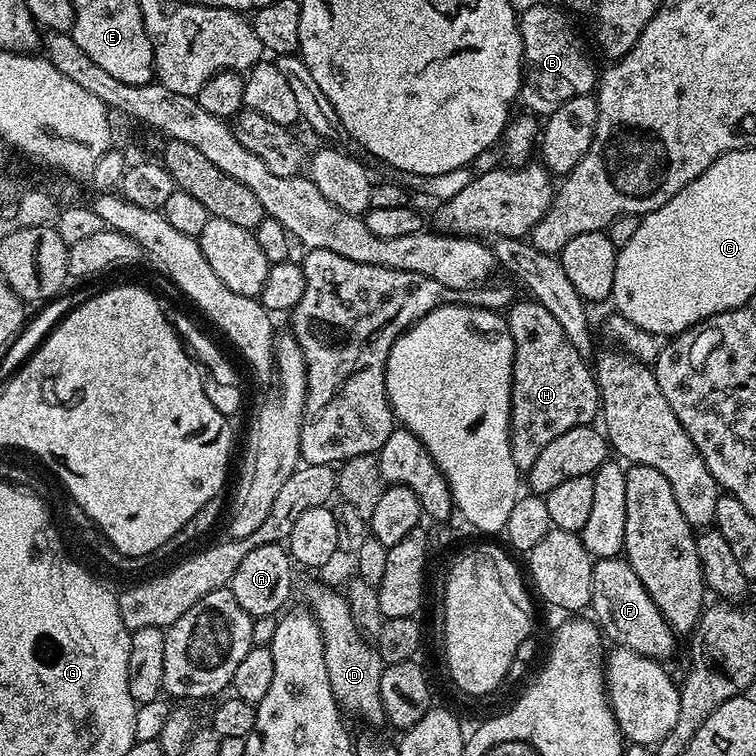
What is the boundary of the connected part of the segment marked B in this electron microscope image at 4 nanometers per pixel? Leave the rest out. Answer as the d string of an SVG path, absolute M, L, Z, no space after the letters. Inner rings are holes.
M542 2L538 6L523 9L518 18L520 21L520 37L523 40L524 60L520 100L527 107L525 109L536 116L547 116L553 113L558 106L562 106L570 98L589 95L598 82L597 69L594 70L594 66L588 58L588 48L585 42L574 34L571 24L566 20L568 18L567 13L559 7L556 9L547 4Z

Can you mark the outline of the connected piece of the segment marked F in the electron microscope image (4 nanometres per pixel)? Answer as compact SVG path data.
M620 556L602 558L596 560L592 568L593 594L590 612L593 612L591 615L601 633L609 641L617 640L614 642L621 648L629 648L630 651L644 655L648 659L666 661L667 656L676 648L677 633L665 622L664 615L658 610L654 598L650 598L638 574L634 574L634 570L628 565L627 559Z

